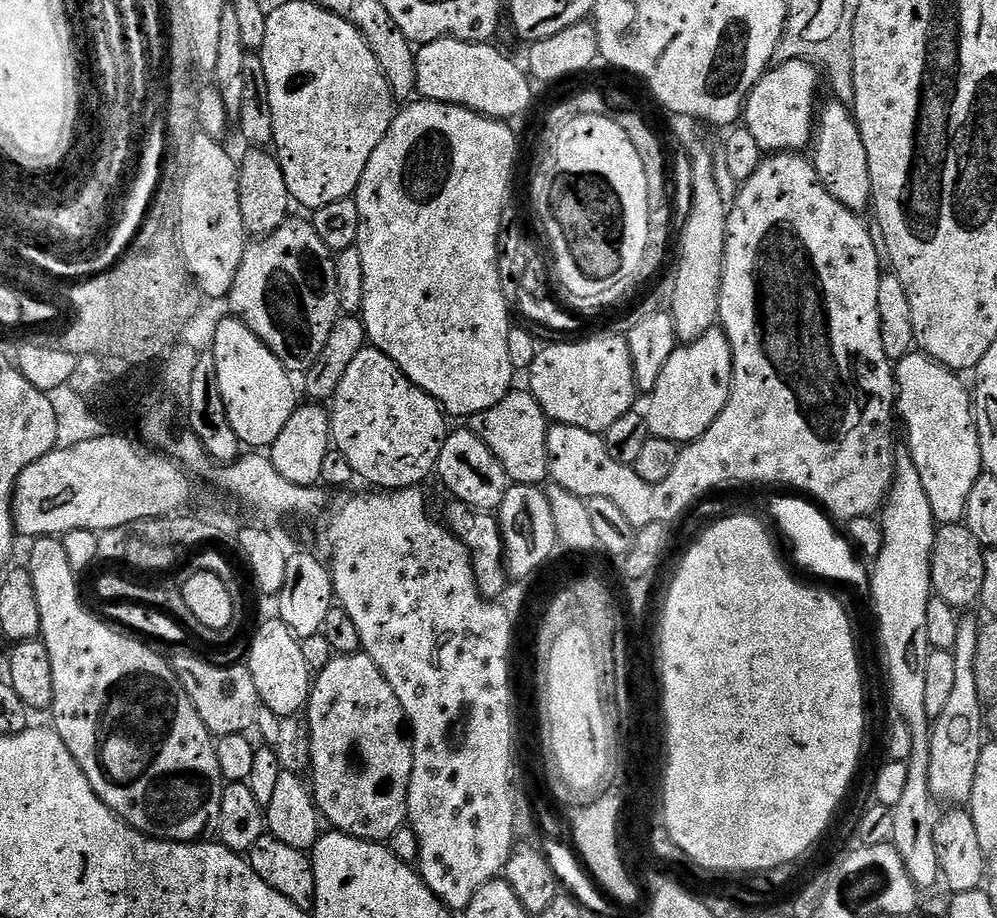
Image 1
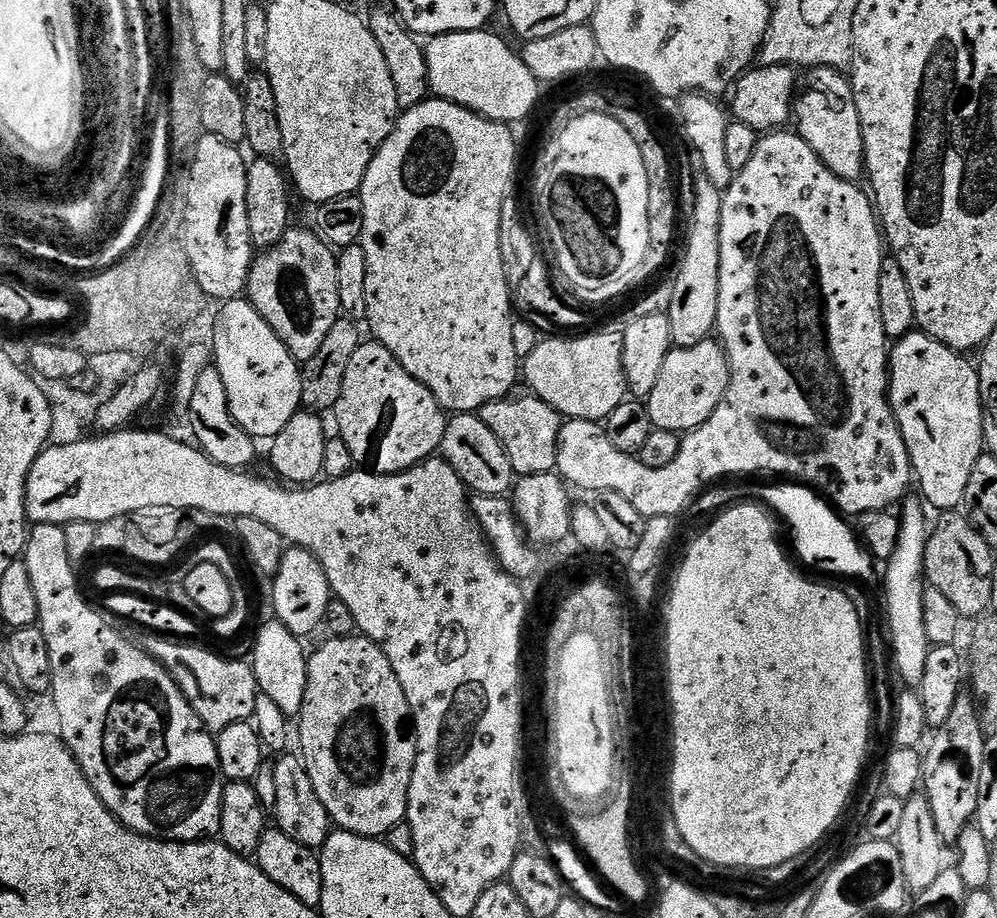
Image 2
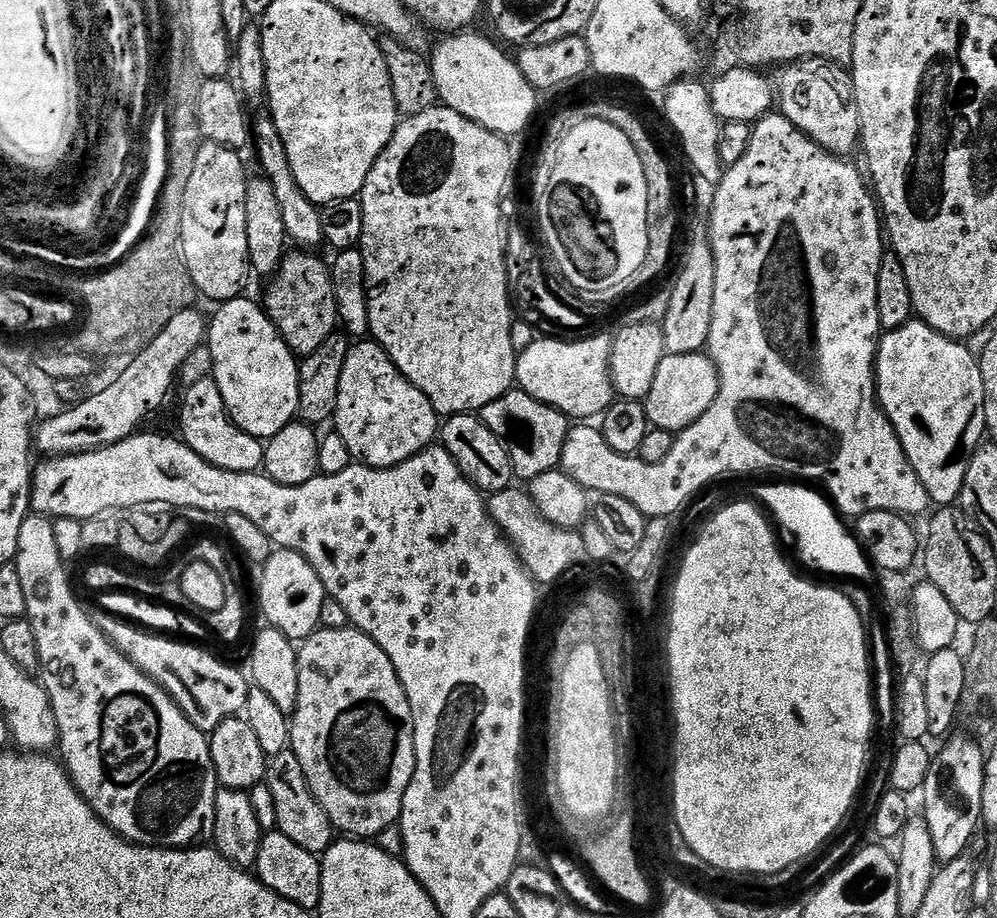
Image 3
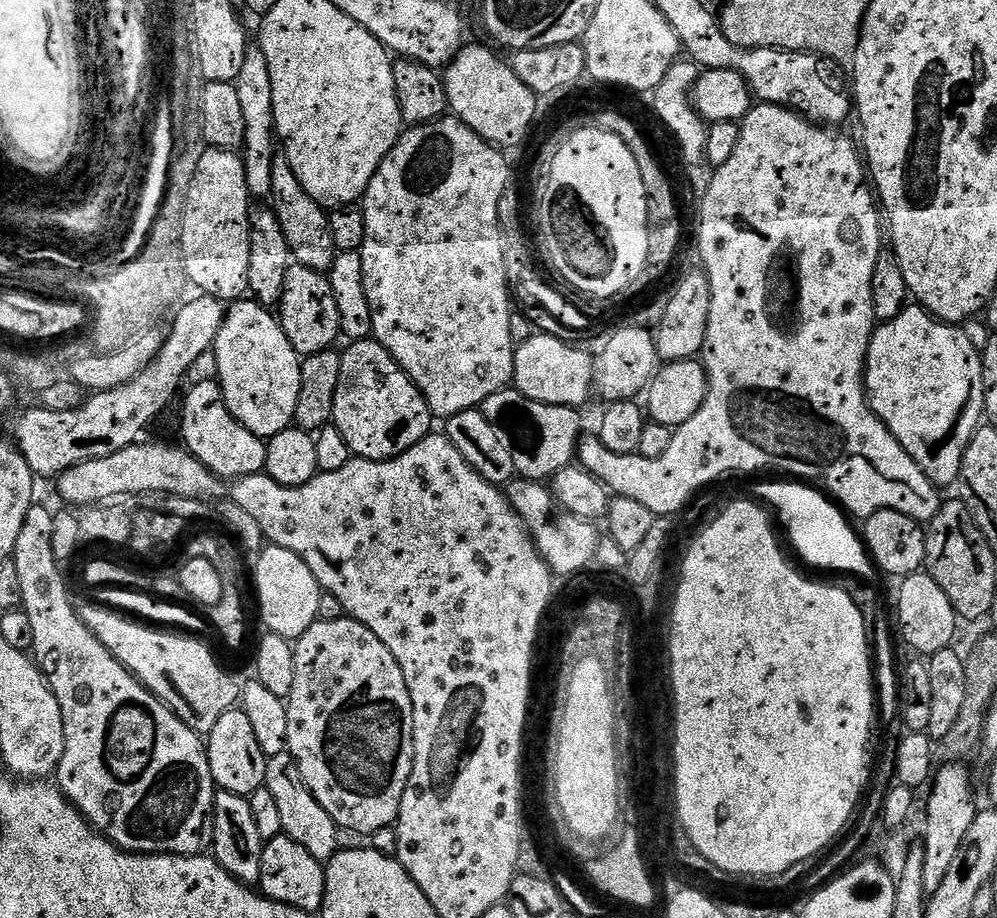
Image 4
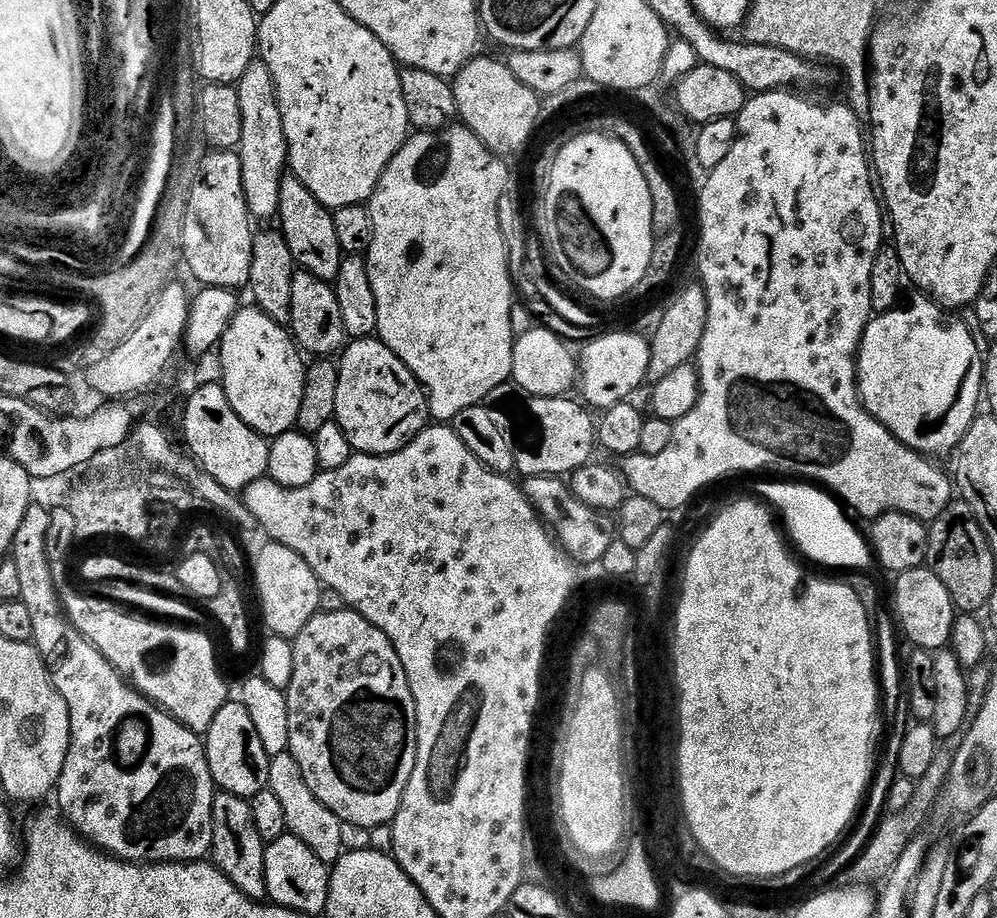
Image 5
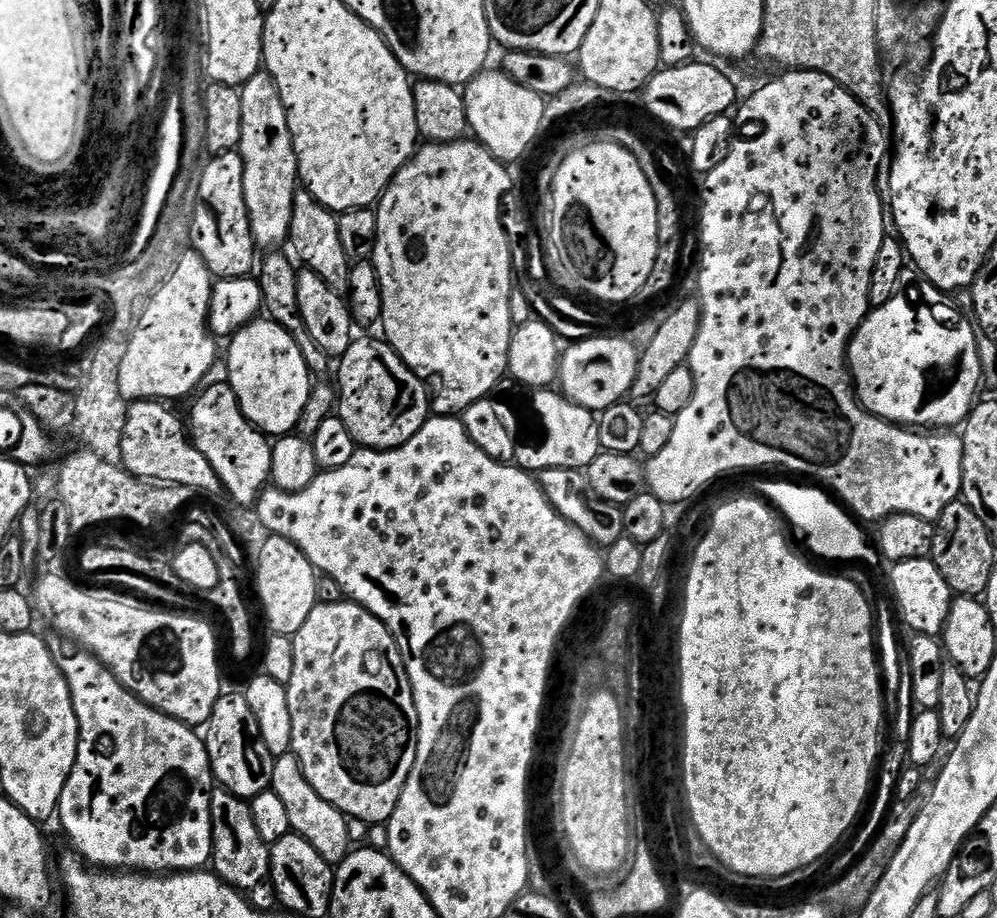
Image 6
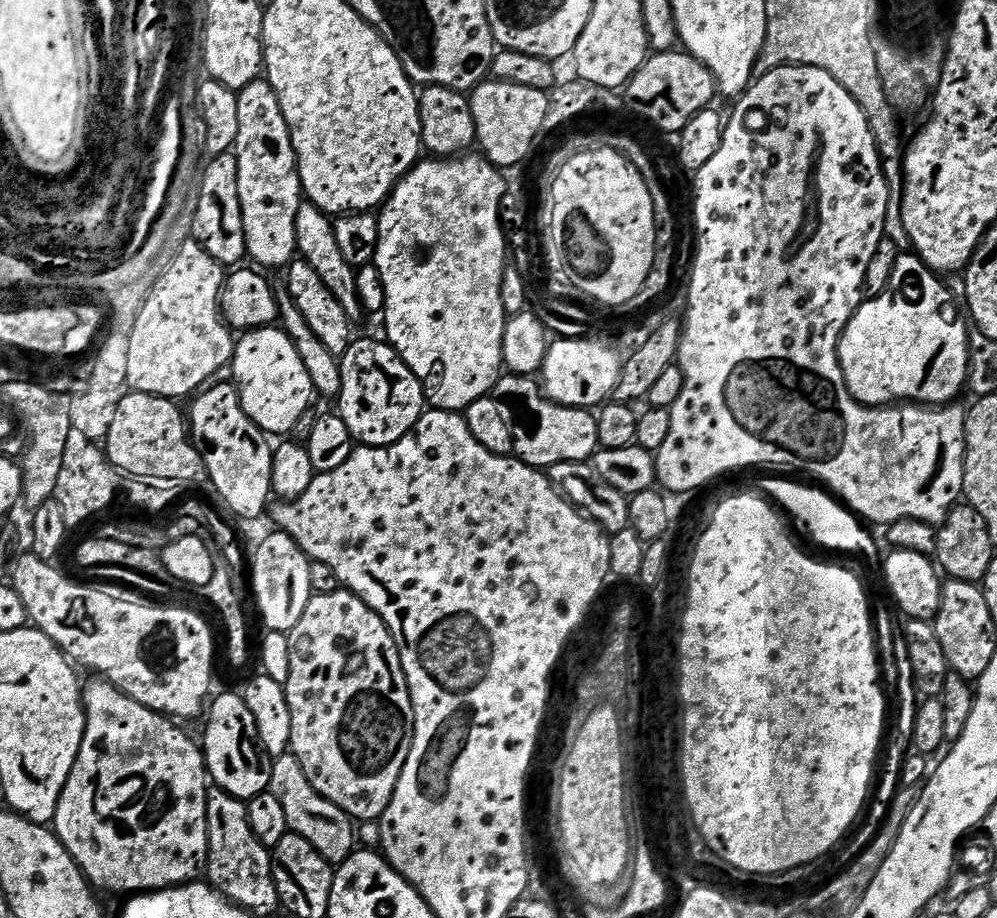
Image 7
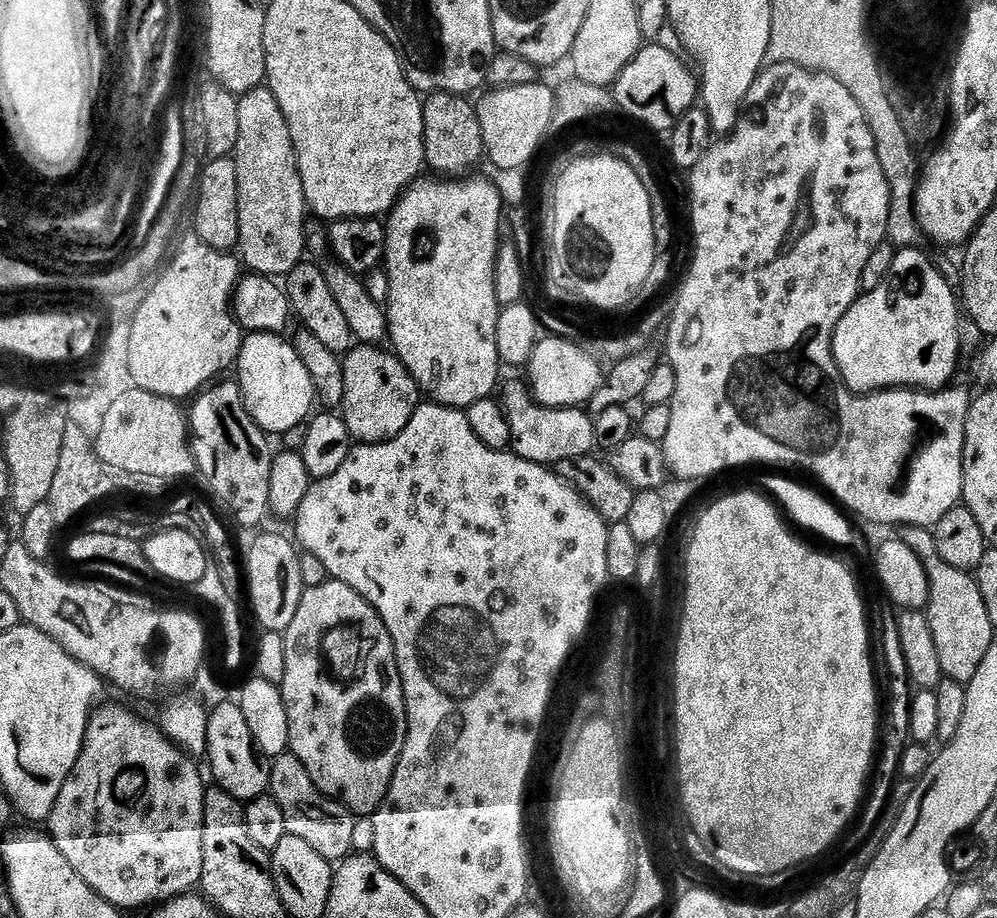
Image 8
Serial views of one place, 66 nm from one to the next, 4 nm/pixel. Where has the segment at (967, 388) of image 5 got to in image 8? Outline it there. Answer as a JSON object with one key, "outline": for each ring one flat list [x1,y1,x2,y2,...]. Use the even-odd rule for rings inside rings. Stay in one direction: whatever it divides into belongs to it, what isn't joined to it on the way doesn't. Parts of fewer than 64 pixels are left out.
{"outline":[[904,246,892,257,892,265,886,274,886,278,873,292,866,292,859,300,846,310,842,322,834,330,832,339,832,360,836,363,836,372,845,388,849,392,857,394,871,394,874,392,886,392,889,390,919,390,922,392,939,392,953,383,952,375,956,372,956,363,961,363,962,357,959,342,959,326,962,321,962,308,958,303,958,296,952,293,952,288,948,285,948,280,928,261,928,256,924,252,919,252,919,247]]}

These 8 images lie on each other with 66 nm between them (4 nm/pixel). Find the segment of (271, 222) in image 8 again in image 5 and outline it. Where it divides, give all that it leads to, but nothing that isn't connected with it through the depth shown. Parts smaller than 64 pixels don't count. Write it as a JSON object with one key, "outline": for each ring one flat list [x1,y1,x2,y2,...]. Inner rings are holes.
{"outline":[[257,58,250,66,246,66,246,74,235,85,238,102,242,102,242,138,240,139,240,161,242,162,242,190,246,194,248,210,257,221,268,220,280,211,280,191,282,178,288,168,288,143,282,130,282,110,278,106,278,94,274,86,274,78,264,61]]}

